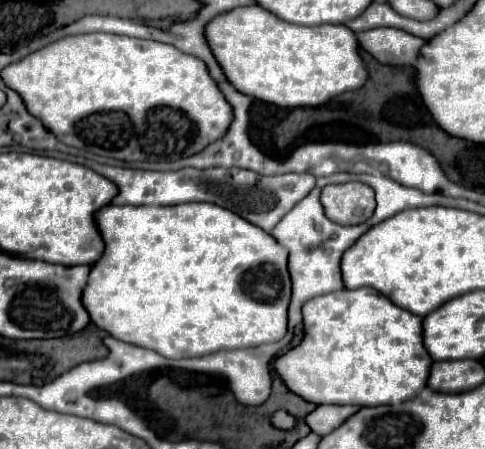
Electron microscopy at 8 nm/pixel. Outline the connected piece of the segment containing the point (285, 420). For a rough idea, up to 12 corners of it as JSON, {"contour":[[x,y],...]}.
{"contour":[[286,411],[274,413],[272,423],[280,429],[294,427],[296,419]]}

